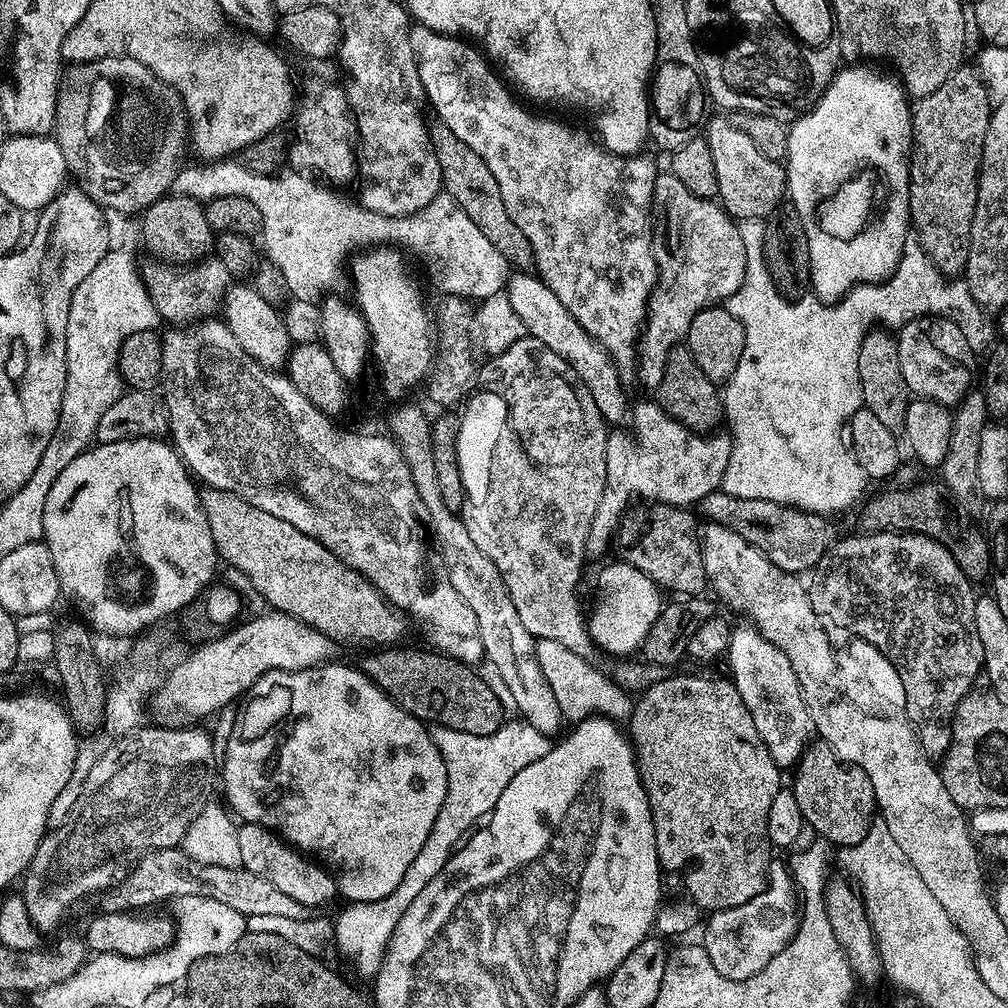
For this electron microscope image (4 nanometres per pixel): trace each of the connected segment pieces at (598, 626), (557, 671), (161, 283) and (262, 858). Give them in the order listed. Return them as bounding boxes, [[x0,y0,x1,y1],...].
[[587,562,662,658],[536,640,633,722],[142,256,232,326],[240,823,336,908]]

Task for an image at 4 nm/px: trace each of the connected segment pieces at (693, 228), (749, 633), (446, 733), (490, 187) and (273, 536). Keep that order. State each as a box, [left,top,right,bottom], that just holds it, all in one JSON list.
[[638,174,746,390],[727,626,814,770],[394,719,553,898],[430,122,532,269],[199,487,405,646]]

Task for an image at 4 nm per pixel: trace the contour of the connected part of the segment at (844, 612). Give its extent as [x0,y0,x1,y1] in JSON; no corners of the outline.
[807,532,984,758]

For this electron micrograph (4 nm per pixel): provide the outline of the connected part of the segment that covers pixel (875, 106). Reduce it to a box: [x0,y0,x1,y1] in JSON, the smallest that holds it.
[786,66,912,304]

